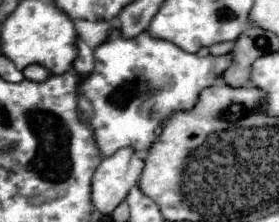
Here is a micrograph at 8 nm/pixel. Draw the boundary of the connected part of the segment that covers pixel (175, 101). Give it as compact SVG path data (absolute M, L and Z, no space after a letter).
M146 31L140 33L136 39L122 39L118 33L110 33L110 41L98 47L98 61L92 75L78 85L78 107L90 121L94 129L94 137L98 149L104 155L116 153L120 147L132 147L136 151L146 151L156 141L154 129L166 123L170 113L190 111L196 101L198 93L218 81L222 73L230 67L230 53L226 55L206 55L198 57L194 53L186 53L178 49L178 45L170 45L170 41L154 39Z

